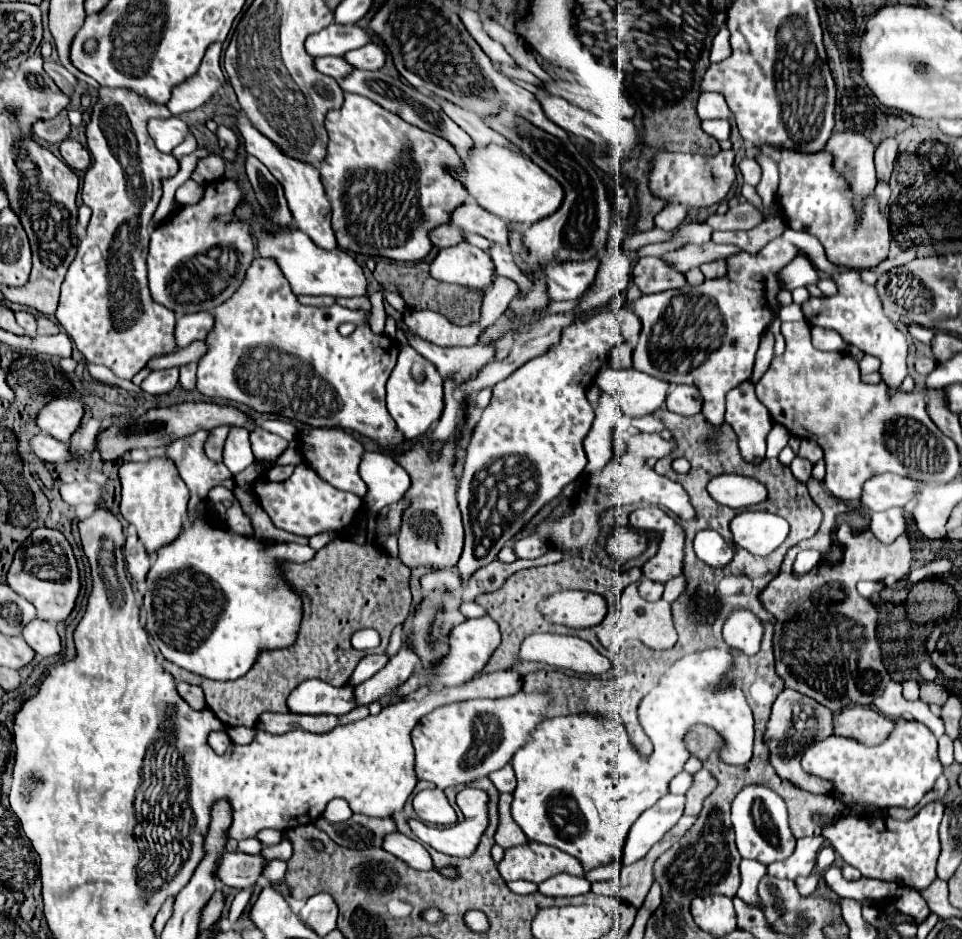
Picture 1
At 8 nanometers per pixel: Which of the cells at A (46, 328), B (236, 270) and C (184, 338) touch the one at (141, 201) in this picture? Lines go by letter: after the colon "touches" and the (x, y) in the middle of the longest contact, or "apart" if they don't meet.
A: touches (56, 323)
B: touches (147, 280)
C: touches (173, 333)

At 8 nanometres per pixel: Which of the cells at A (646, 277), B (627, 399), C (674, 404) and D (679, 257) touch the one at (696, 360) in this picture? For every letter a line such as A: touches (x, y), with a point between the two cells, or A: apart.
A: touches (664, 290)
B: touches (651, 375)
C: touches (697, 388)
D: touches (732, 254)

